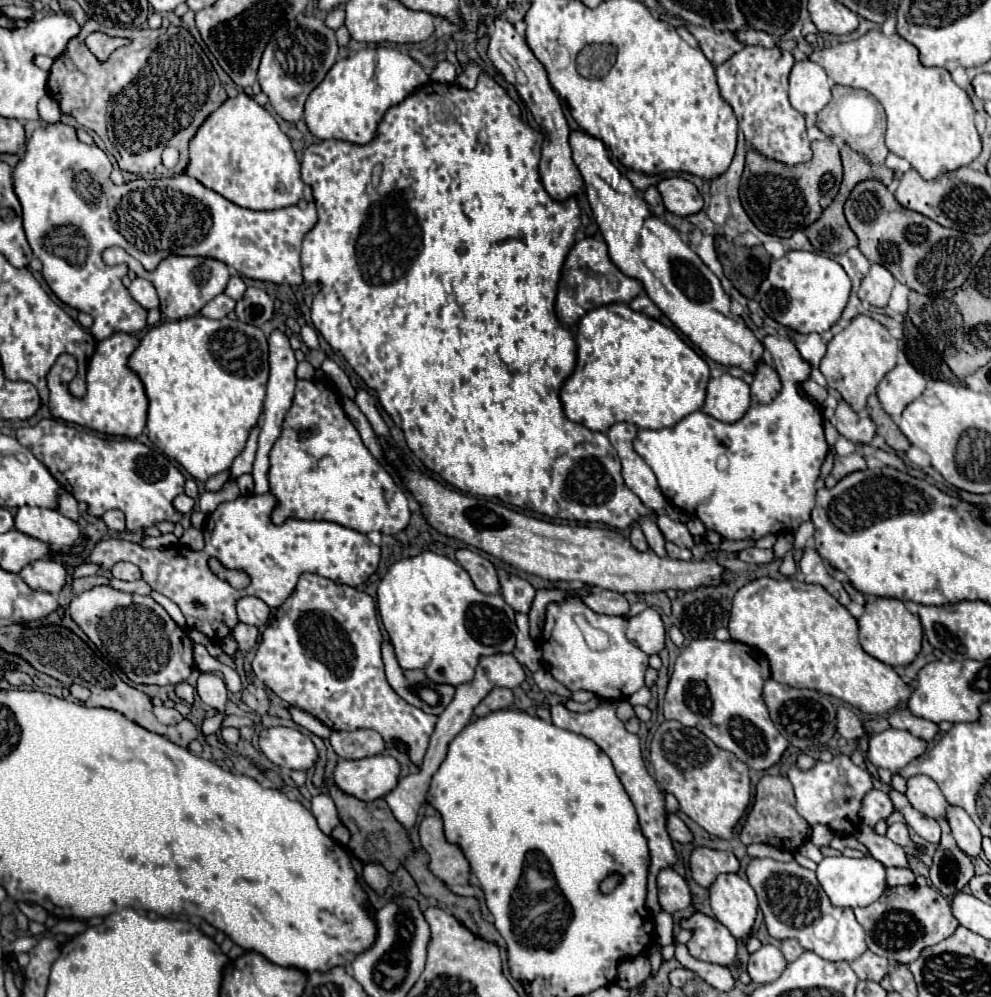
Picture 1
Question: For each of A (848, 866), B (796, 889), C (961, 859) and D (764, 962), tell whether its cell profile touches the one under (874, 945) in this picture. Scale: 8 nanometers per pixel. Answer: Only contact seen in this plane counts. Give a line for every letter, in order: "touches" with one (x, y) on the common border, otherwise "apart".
A: touches (872, 902)
B: touches (862, 927)
C: touches (939, 891)
D: apart

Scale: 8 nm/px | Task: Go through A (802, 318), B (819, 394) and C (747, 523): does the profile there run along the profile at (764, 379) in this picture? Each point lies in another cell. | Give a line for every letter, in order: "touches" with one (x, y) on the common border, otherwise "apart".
A: apart
B: apart
C: touches (777, 393)

